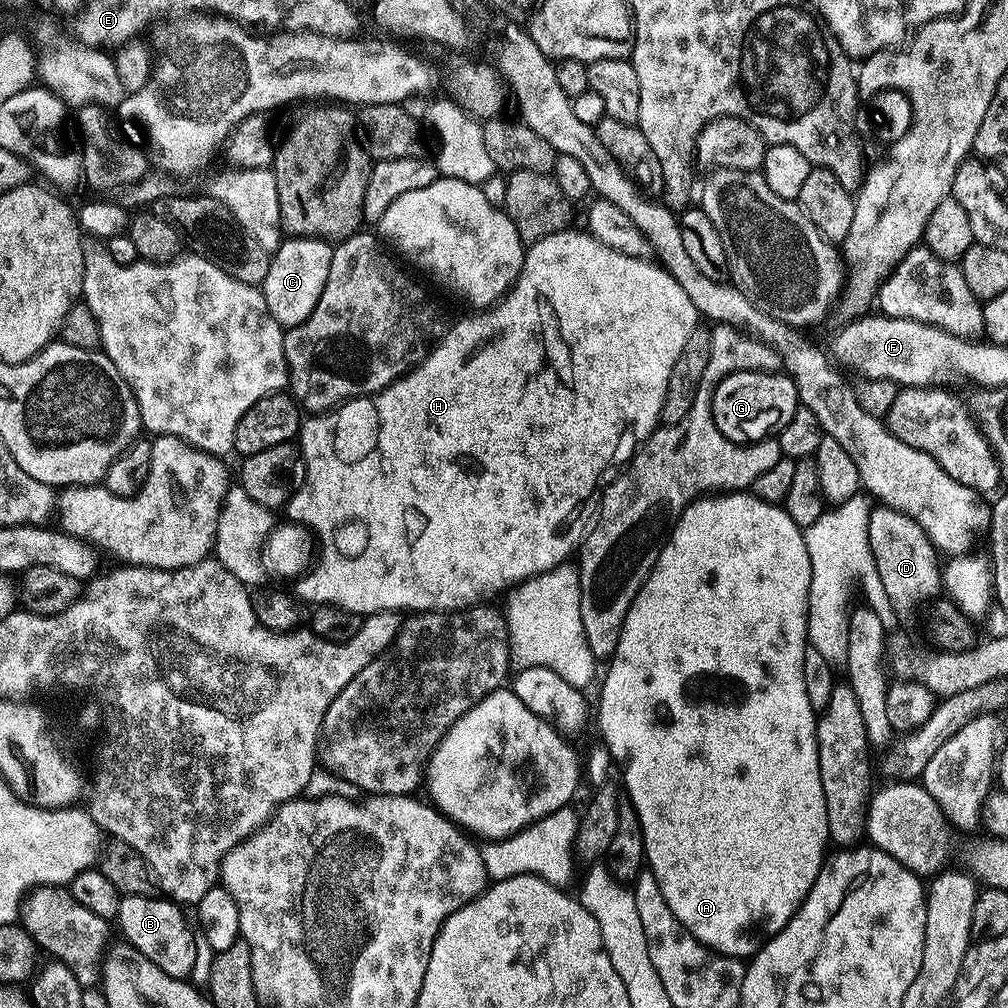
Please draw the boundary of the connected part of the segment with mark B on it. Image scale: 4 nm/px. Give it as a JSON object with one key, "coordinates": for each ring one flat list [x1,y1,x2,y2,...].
{"coordinates":[[125,896,120,897,120,909,115,923,120,924,120,932,133,944,139,955,145,956,158,970,170,974,170,978,188,980,194,970,196,961,196,937,188,920,184,917,185,909,181,905,165,898,155,896]]}

